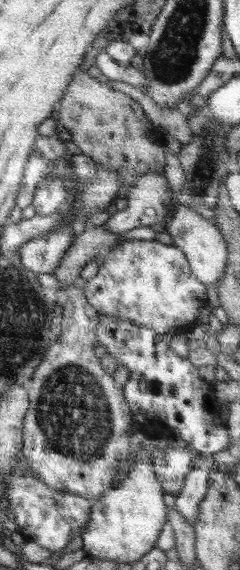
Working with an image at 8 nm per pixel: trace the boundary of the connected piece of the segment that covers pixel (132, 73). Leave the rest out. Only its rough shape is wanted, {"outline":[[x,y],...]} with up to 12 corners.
{"outline":[[104,50],[92,66],[110,82],[126,82],[136,88],[146,84],[136,62],[122,66]]}

